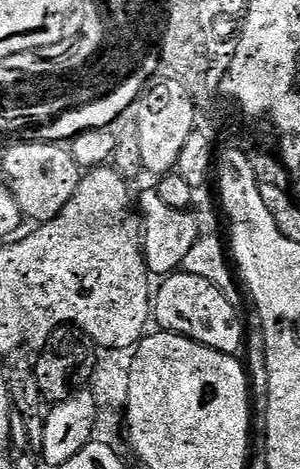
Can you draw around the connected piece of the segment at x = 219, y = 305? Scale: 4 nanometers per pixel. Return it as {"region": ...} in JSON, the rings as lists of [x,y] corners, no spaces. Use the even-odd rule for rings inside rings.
{"region":[[[175,273],[165,276],[152,295],[152,319],[161,330],[183,335],[225,355],[237,356],[244,347],[244,319],[224,293],[202,277]]]}

